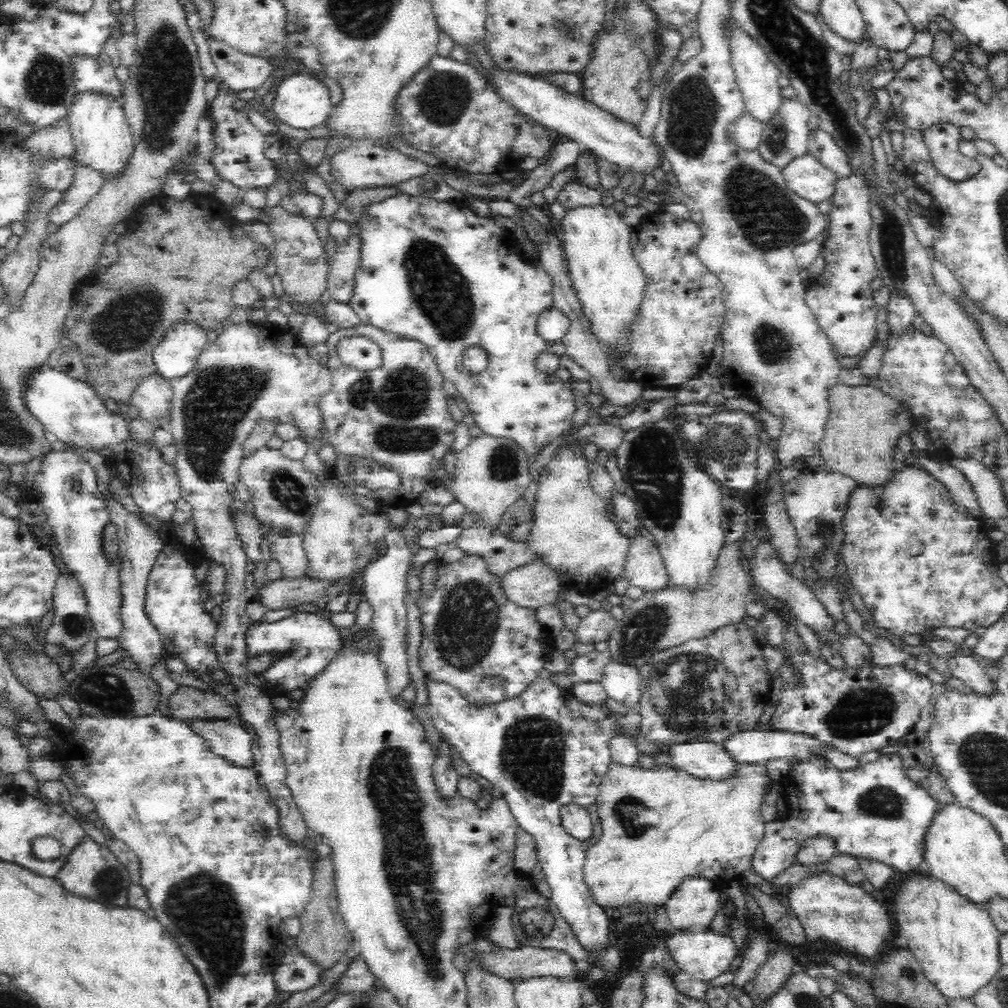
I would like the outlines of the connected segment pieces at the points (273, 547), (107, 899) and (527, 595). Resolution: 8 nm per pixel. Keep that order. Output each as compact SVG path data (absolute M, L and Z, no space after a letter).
M269 530L267 539L270 558L278 560L282 568L282 578L300 578L307 565L300 534Z
M84 835L81 841L67 856L66 864L57 872L57 879L73 895L94 899L108 906L126 906L128 888L132 884L128 869L121 865L107 847L98 844L89 835Z
M532 559L509 570L501 581L506 597L518 606L532 609L555 604L564 589L558 573L542 559Z

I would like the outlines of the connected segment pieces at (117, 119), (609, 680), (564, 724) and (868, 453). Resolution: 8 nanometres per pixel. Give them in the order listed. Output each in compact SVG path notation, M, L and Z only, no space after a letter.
M77 93L67 123L74 145L74 152L70 158L75 164L94 170L104 183L121 178L122 170L128 168L130 158L134 154L134 139L120 101L115 102L95 94Z
M612 657L608 659L599 680L609 698L624 703L628 708L638 705L641 697L639 668Z
M537 677L522 694L494 705L474 706L459 694L453 686L426 679L429 715L434 727L442 734L444 742L460 752L472 772L485 778L494 791L502 794L517 823L528 834L532 834L537 845L539 864L546 881L552 887L551 901L558 907L564 920L570 925L574 936L586 952L602 950L612 942L612 929L606 910L602 909L584 874L587 845L565 831L561 823L560 808L568 803L588 807L599 796L602 778L608 773L611 761L608 740L622 736L617 732L617 721L612 712L604 707L588 707L578 702L565 689L556 687L552 681Z
M835 383L828 386L828 416L824 423L819 454L833 471L853 478L860 486L881 485L898 469L894 465L894 448L902 434L910 432L910 413L884 391L872 386L849 386Z

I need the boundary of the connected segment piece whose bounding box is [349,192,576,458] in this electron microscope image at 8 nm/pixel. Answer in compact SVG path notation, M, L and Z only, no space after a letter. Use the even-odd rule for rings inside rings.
M404 192L368 206L364 214L356 220L356 224L359 227L361 237L361 264L355 275L354 297L350 300L349 306L357 313L362 325L374 326L374 328L421 342L433 356L443 379L448 379L454 383L458 392L458 399L468 404L476 426L490 436L511 438L526 451L530 458L534 458L538 452L542 452L554 438L572 428L571 420L574 416L574 410L576 410L576 398L574 398L571 386L563 384L554 375L546 375L537 371L535 366L536 357L541 352L548 351L557 357L566 353L566 345L562 340L548 343L537 331L538 319L546 310L552 309L554 305L553 279L538 261L533 262L533 260L528 260L528 258L522 256L512 232L507 231L505 228L498 228L492 216L478 216L470 208L458 206L456 200L439 201L430 197L410 196ZM474 346L484 350L488 357L488 366L480 374L473 374L464 365L464 352L468 348L474 348Z

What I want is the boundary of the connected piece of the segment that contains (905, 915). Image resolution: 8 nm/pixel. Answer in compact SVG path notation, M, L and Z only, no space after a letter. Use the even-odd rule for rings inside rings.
M908 876L900 880L900 886L892 898L896 906L892 910L891 924L896 926L896 934L902 936L907 948L920 963L924 976L947 998L972 998L974 993L984 986L991 976L1001 967L998 952L999 930L984 905L978 905L962 896L950 884L930 876Z

